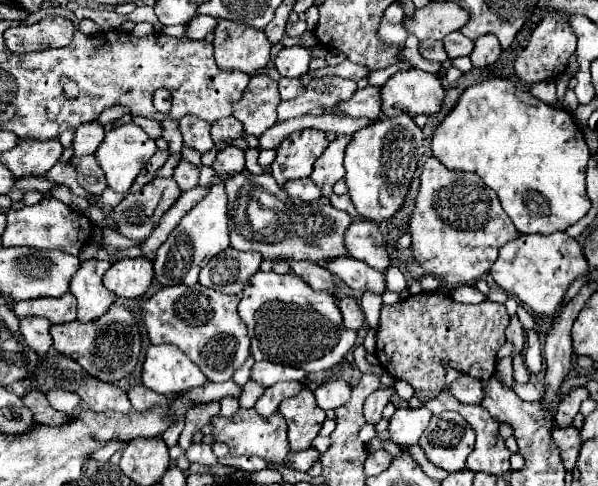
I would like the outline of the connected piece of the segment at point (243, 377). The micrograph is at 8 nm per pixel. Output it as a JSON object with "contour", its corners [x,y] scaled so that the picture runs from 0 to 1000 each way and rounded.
{"contour":[[[415,733],[415,741],[391,765],[391,774],[388,774],[388,782],[395,786],[395,790],[411,790],[415,782],[418,782],[418,753],[425,749],[425,737],[421,733]]]}

